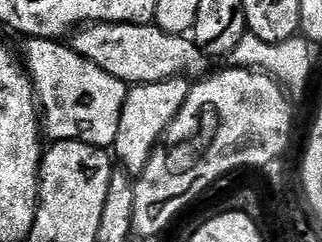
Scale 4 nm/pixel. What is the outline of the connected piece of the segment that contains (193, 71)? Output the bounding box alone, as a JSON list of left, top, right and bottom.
[72,24,212,86]

